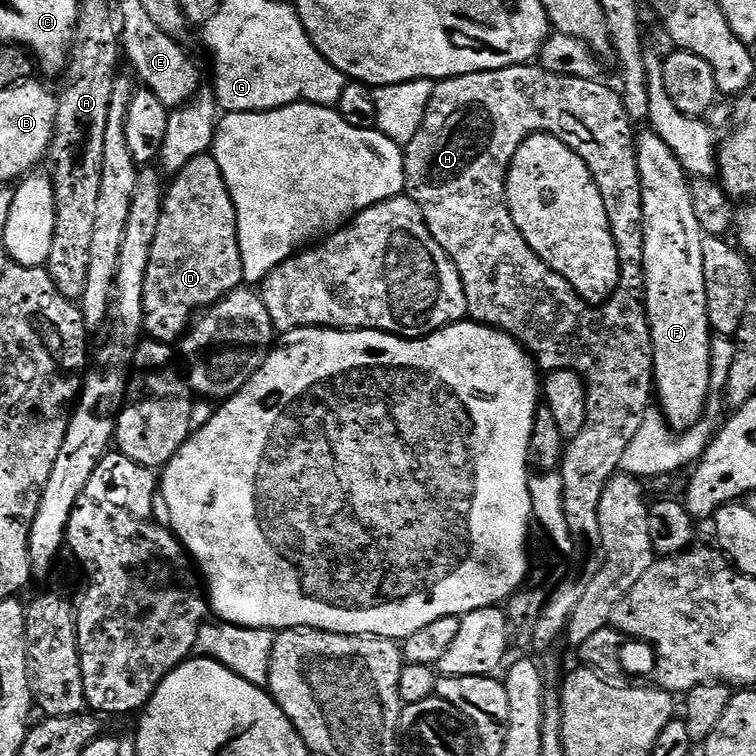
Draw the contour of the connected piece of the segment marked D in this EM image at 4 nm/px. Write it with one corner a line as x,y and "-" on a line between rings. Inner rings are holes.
205,154
193,158
191,162
186,162
186,166
182,166
179,174
171,177
164,194
162,218
158,218
158,234
150,250
150,266
146,266
142,286
144,332
153,340
169,346
175,345
191,328
198,314
226,298
244,283
238,218
230,190
226,186
226,178
222,178
222,170
215,155

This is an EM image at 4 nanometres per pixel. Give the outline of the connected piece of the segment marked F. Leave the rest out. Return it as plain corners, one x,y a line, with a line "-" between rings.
645,130
636,136
636,165
638,166
638,178
640,179
640,193
642,194
642,214
644,215
644,306
648,309
648,325
652,335
652,375
654,377
654,396
658,401
659,411
664,413
669,428
677,434
683,434
696,426
704,407
708,404
708,391
714,388
712,378
712,341
714,333
708,324
706,314
706,274
702,266
702,246
705,235
698,226
698,217
694,215
694,205
690,202
690,177
684,171
684,167
674,158
670,146
658,138
658,134
651,130

